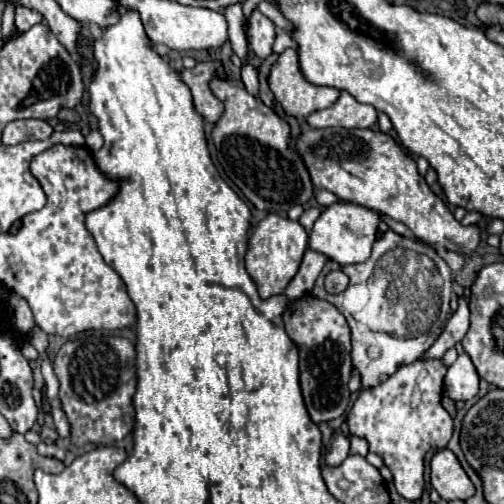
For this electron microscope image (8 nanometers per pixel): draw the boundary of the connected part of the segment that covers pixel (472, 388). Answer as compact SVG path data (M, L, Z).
M460 354L458 360L448 368L444 378L444 392L454 402L470 400L478 394L478 372L468 354Z

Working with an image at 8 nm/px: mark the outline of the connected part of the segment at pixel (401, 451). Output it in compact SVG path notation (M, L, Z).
M416 360L408 366L402 366L386 382L368 390L360 390L358 400L346 418L350 434L368 440L370 452L382 456L384 464L394 474L394 486L400 496L410 500L418 500L424 490L424 454L432 448L444 448L452 436L452 418L440 404L444 372L446 366L440 360Z

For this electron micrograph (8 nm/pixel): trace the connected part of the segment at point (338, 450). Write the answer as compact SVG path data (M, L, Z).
M334 432L330 444L326 446L326 464L328 466L338 466L346 460L346 456L350 454L350 440L346 434L342 432Z

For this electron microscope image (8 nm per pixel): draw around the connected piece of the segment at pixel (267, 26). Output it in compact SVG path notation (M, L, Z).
M252 12L252 16L246 18L244 24L244 32L246 32L246 40L248 40L248 48L260 58L264 60L270 52L272 52L272 44L274 44L274 22L270 18L266 18L262 12Z

